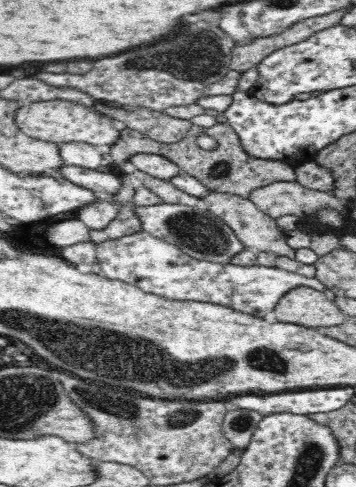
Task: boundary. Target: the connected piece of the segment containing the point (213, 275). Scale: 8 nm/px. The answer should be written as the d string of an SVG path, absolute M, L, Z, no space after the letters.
M143 230L97 244L96 263L105 277L130 283L147 293L167 299L216 303L258 318L264 318L269 311L273 311L279 298L296 287L307 286L322 292L326 290L316 277L305 277L277 266L241 266L230 261L213 263L195 259L172 243Z

